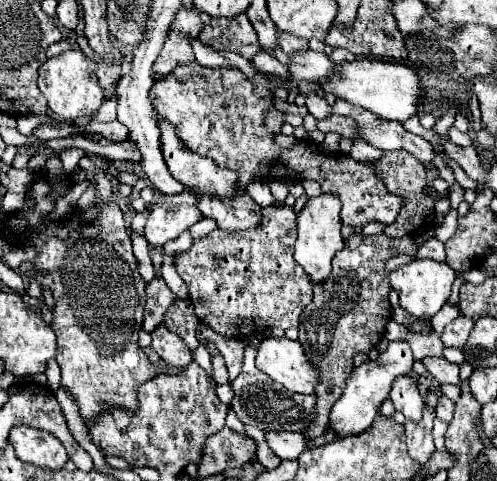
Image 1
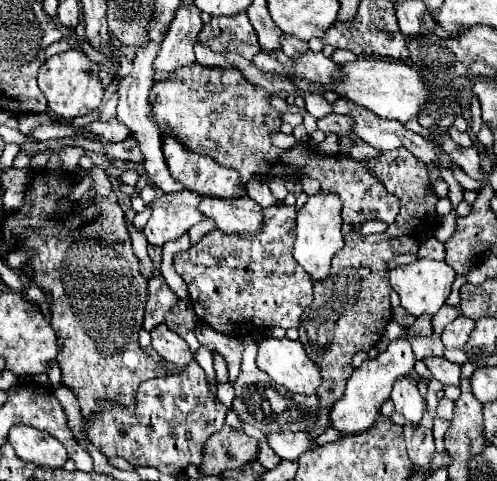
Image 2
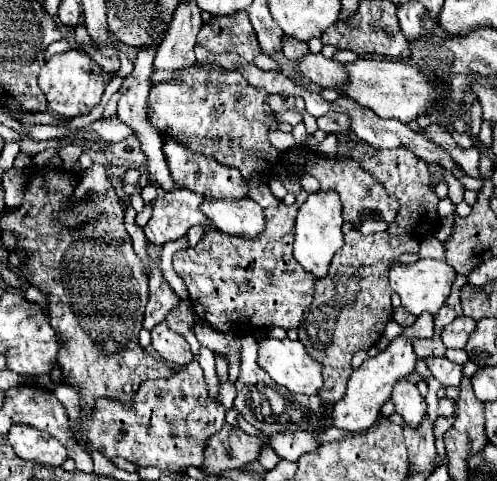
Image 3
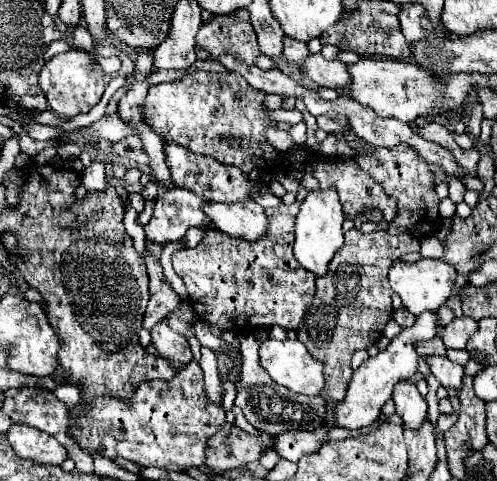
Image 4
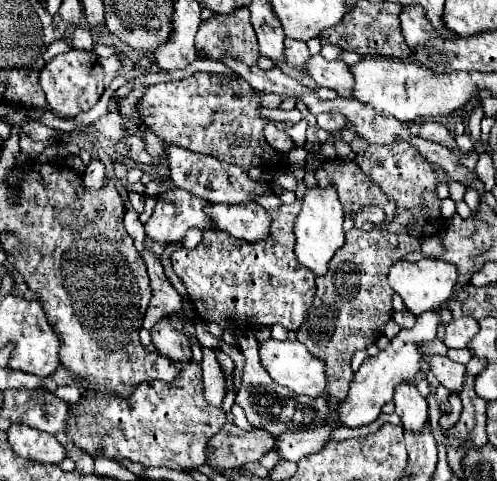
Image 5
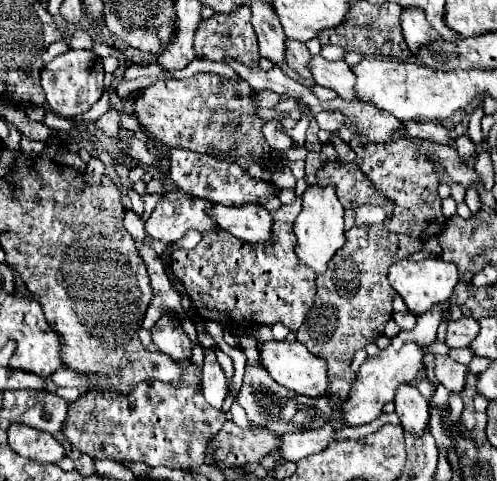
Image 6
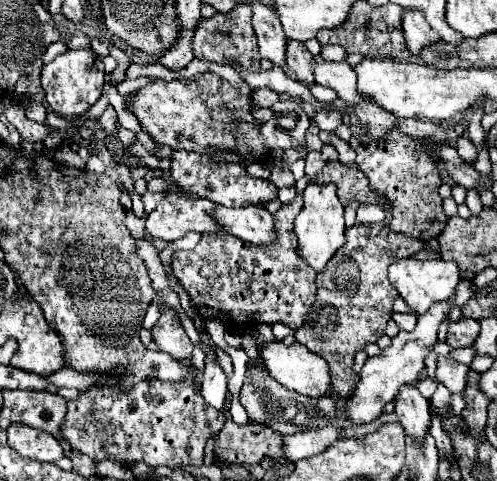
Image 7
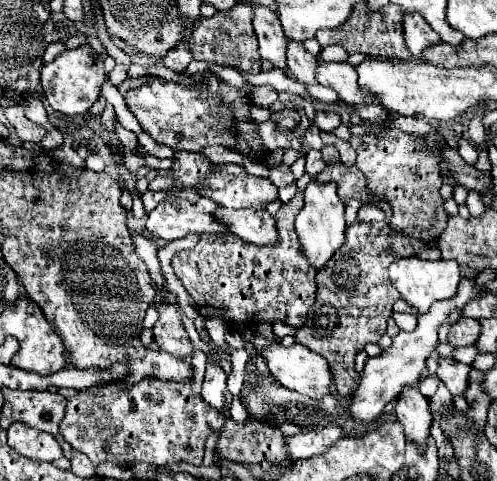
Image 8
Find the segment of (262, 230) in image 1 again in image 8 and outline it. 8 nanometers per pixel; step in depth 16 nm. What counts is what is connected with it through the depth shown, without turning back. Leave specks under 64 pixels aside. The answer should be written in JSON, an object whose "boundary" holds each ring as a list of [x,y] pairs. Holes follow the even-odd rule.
{"boundary":[[[296,192],[294,200],[282,204],[275,218],[276,228],[279,232],[279,241],[272,246],[256,246],[240,240],[234,234],[228,236],[212,236],[204,234],[196,248],[176,252],[172,258],[174,274],[182,280],[184,288],[188,290],[190,298],[194,300],[196,310],[204,318],[222,318],[224,322],[276,322],[282,320],[292,328],[300,328],[306,320],[306,314],[316,298],[316,270],[308,264],[308,260],[300,252],[300,242],[294,222],[296,214],[302,208],[302,192]]]}

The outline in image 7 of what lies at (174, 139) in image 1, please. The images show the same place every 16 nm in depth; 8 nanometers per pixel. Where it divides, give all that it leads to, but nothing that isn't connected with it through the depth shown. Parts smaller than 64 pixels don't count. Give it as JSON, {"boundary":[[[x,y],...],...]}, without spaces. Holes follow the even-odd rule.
{"boundary":[[[172,150],[170,160],[172,160],[170,176],[172,176],[174,184],[178,184],[178,188],[192,192],[200,198],[208,198],[216,204],[224,204],[228,208],[240,208],[240,206],[248,206],[248,204],[262,206],[262,200],[270,200],[270,198],[278,196],[278,188],[272,182],[248,176],[248,172],[240,164],[214,162],[206,154],[196,154],[196,152],[188,152],[188,150]]]}

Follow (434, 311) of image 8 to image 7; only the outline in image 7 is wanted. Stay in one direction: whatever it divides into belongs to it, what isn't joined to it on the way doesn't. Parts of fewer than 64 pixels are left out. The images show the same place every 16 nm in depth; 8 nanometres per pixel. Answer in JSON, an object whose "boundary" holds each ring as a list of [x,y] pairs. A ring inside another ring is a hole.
{"boundary":[[[462,280],[458,286],[456,286],[456,292],[454,292],[454,298],[452,300],[446,300],[444,304],[434,304],[426,314],[418,316],[418,324],[412,332],[400,332],[398,336],[392,338],[392,344],[388,348],[384,348],[378,356],[374,358],[368,358],[362,366],[362,370],[358,372],[358,382],[354,386],[354,390],[350,392],[350,398],[346,402],[346,420],[352,422],[352,424],[368,424],[372,420],[376,420],[380,414],[382,414],[382,408],[394,400],[396,392],[400,390],[400,386],[404,384],[414,384],[420,376],[420,372],[424,370],[424,358],[426,354],[430,354],[430,348],[438,342],[436,338],[436,332],[438,332],[438,326],[446,320],[448,312],[452,310],[452,306],[464,306],[468,296],[470,294],[470,286],[472,280]]]}

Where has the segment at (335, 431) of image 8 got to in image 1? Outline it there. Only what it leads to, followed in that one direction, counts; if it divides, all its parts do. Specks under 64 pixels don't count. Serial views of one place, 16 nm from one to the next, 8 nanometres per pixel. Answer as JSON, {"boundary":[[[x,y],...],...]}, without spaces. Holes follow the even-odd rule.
{"boundary":[[[266,432],[266,442],[270,450],[282,460],[294,460],[306,450],[302,432]]]}

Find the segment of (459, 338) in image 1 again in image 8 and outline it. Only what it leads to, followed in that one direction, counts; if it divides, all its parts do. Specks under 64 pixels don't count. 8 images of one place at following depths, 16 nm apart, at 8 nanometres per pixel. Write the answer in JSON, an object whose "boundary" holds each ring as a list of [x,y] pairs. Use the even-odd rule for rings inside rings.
{"boundary":[[[460,318],[458,322],[454,322],[450,326],[450,334],[448,334],[448,342],[452,346],[470,346],[476,342],[476,338],[480,336],[480,322],[474,318]]]}

